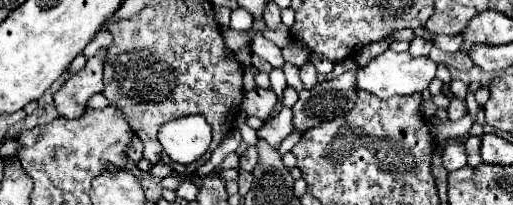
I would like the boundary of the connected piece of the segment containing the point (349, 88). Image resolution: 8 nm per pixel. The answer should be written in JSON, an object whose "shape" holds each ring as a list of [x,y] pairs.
{"shape":[[[285,64],[283,70],[285,70],[285,74],[287,74],[289,86],[295,86],[297,92],[299,92],[299,100],[297,100],[297,104],[293,106],[293,126],[295,126],[295,130],[309,130],[309,128],[319,126],[321,122],[327,122],[327,120],[333,120],[333,118],[337,118],[337,116],[343,116],[343,114],[347,114],[347,112],[353,108],[353,104],[355,104],[355,100],[357,100],[357,88],[355,88],[355,72],[357,72],[357,70],[345,72],[345,74],[337,76],[337,78],[333,78],[333,80],[323,80],[323,82],[319,82],[319,84],[317,84],[315,88],[311,88],[311,90],[303,90],[303,88],[301,88],[299,70],[297,70],[297,68],[291,70],[291,66]]]}

